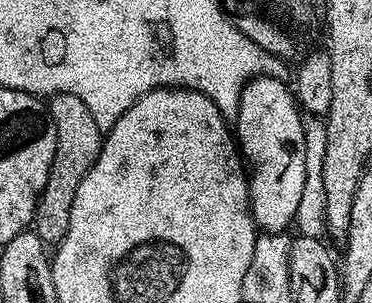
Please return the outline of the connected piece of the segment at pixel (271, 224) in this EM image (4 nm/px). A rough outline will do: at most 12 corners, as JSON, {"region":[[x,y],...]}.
{"region":[[252,77],[233,118],[251,218],[294,222],[305,117],[286,80]]}

